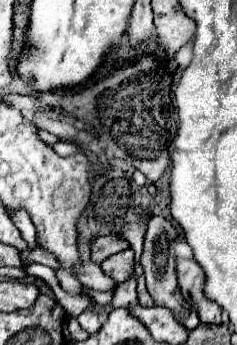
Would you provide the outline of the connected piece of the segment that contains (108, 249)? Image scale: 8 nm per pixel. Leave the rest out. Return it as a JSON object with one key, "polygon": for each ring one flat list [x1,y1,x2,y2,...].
{"polygon":[[113,234,113,236,103,236,103,238,97,238,93,242,93,256,91,260,101,264,105,258,121,252,121,250,127,250,131,244,123,238,123,234]]}

